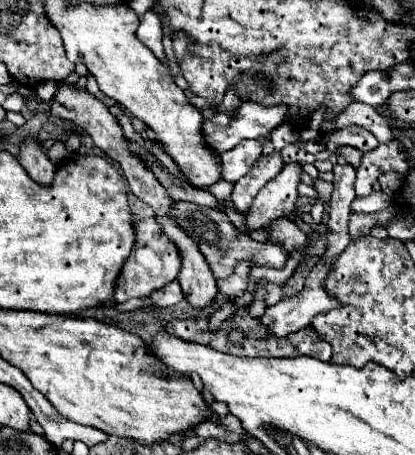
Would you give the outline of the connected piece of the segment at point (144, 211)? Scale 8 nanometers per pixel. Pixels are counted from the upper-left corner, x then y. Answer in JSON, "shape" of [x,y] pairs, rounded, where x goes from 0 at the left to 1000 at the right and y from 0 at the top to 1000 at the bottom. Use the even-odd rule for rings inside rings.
{"shape":[[[313,420],[306,422],[308,426],[308,444],[316,453],[316,466],[320,466],[320,473],[335,479],[361,479],[371,477],[373,470],[364,455],[357,451],[347,451],[345,444],[340,444],[335,437],[328,435],[325,429],[320,429]]]}

